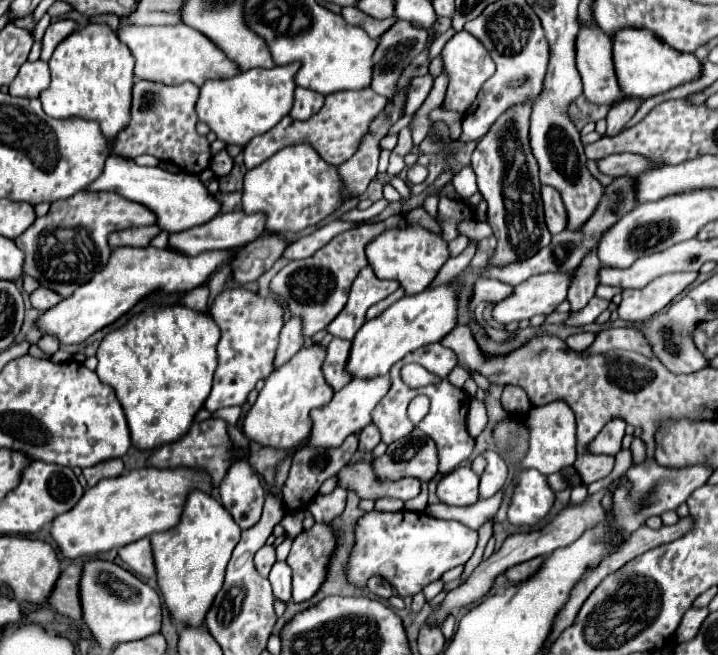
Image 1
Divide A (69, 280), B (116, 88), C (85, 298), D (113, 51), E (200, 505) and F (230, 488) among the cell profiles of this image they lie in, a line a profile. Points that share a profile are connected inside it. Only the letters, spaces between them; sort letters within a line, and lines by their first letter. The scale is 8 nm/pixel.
A
B D
C
E
F

